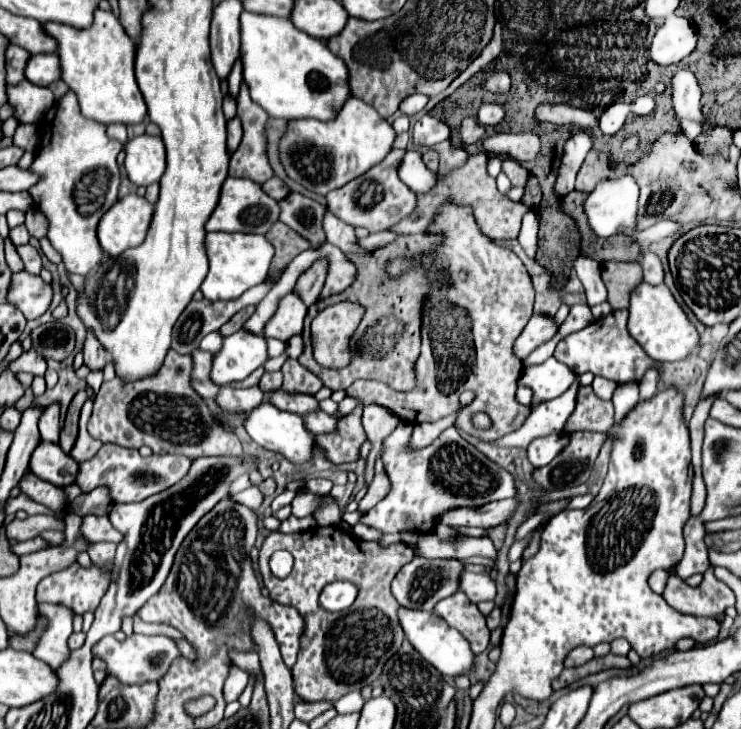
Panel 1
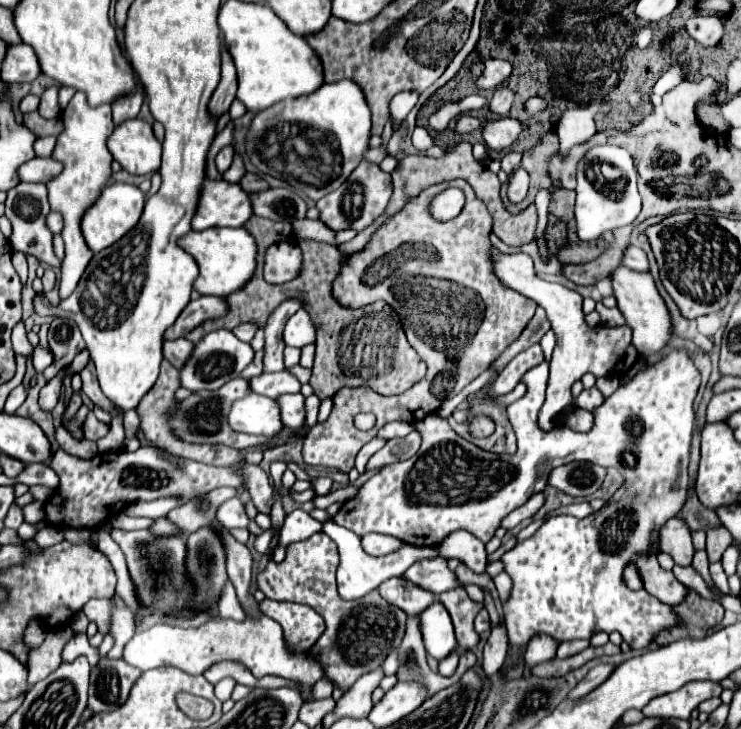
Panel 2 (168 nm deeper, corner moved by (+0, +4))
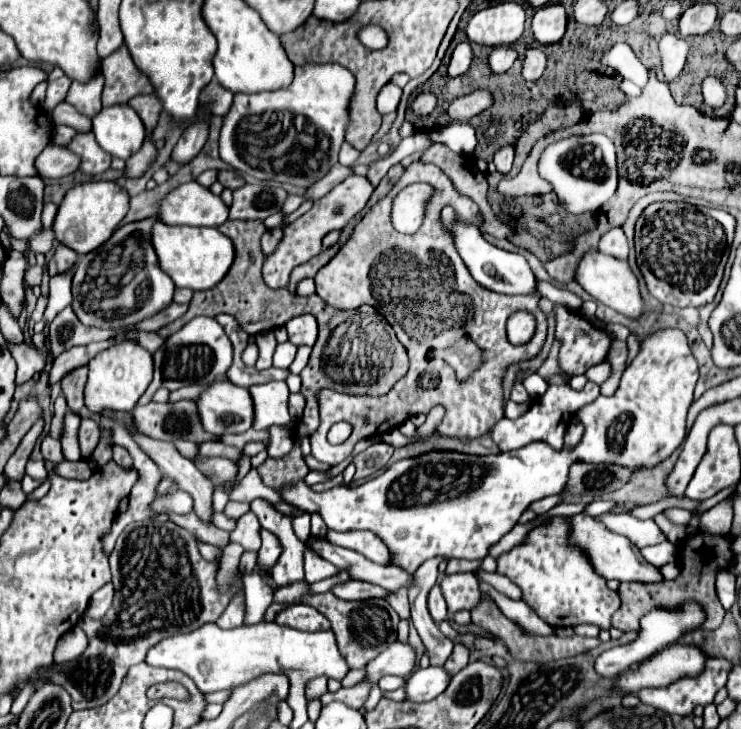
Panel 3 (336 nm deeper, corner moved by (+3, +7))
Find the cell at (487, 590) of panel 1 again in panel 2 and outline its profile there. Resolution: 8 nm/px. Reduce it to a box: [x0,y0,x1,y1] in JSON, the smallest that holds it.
[404,557,464,595]

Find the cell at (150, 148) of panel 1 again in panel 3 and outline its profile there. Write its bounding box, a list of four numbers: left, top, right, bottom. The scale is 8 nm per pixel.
[93,104,145,160]

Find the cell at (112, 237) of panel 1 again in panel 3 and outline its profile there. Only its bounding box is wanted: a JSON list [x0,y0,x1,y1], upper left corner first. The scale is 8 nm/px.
[53,182,129,254]

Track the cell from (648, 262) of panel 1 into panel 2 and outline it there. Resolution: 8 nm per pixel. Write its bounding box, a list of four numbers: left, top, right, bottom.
[622,245,650,271]

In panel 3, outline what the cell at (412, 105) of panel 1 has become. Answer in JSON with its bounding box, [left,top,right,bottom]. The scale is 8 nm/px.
[377,84,401,114]

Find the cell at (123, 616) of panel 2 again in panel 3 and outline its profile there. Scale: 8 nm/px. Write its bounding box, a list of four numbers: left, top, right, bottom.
[85,584,113,618]

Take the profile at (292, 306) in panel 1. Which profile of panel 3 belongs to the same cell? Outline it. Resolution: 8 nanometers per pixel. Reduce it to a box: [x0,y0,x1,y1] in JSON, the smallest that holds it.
[285,314,317,346]

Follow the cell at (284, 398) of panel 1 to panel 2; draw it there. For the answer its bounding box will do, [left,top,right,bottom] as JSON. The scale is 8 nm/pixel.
[252,369,300,399]

